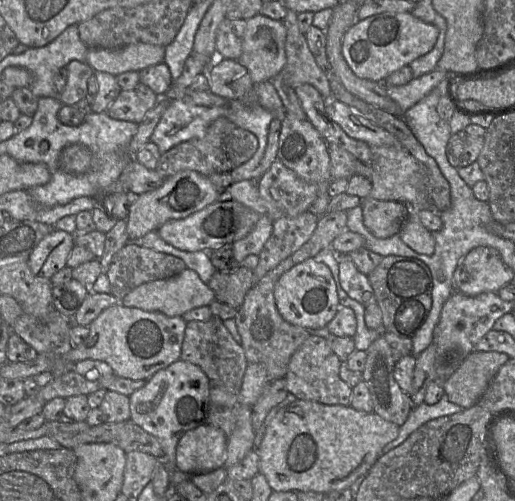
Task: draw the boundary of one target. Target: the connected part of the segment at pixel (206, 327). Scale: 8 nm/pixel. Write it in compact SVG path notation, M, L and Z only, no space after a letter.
M221 319L187 322L180 359L198 366L207 376L211 403L224 407L239 404L238 394L248 361L241 344L234 340Z

